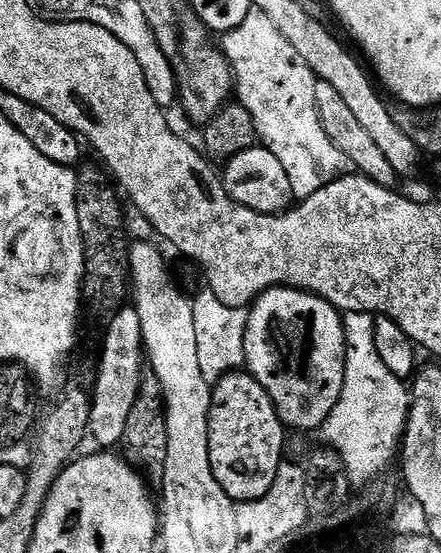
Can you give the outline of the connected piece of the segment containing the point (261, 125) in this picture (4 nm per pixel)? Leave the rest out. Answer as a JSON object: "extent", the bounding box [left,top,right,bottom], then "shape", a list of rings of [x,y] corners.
{"extent":[230,23,348,198],"shape":[[[266,23],[255,25],[258,34],[272,34],[272,48],[256,48],[256,56],[248,52],[248,60],[240,60],[240,56],[230,56],[230,63],[234,73],[234,88],[242,101],[244,108],[250,110],[250,114],[256,119],[256,134],[262,141],[263,147],[269,148],[277,156],[278,162],[286,164],[287,170],[292,174],[292,192],[298,198],[313,196],[318,191],[316,184],[320,180],[330,183],[328,176],[337,179],[332,175],[334,172],[340,176],[336,168],[344,168],[344,161],[348,156],[335,145],[324,129],[323,120],[319,114],[319,107],[315,102],[315,86],[318,81],[317,76],[313,74],[312,68],[298,54],[298,50],[293,46],[291,39],[284,36],[283,31],[275,23]]]}

